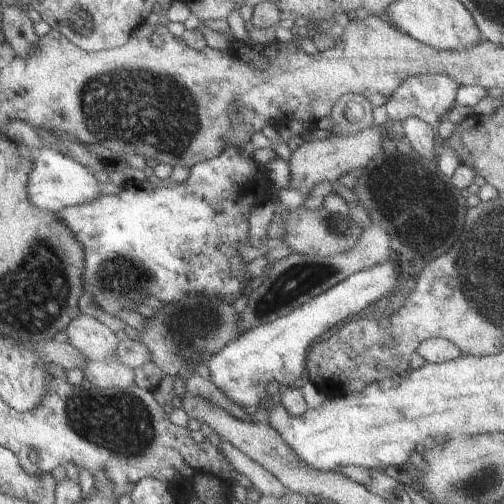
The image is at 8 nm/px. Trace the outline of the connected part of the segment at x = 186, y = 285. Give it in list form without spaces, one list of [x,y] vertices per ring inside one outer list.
[[[228,143],[223,151],[215,157],[203,160],[196,163],[194,166],[189,167],[189,176],[181,182],[181,184],[173,184],[173,186],[158,186],[154,179],[149,179],[145,182],[133,181],[127,182],[121,186],[119,192],[115,194],[100,195],[85,204],[77,204],[77,206],[67,206],[57,212],[57,218],[61,220],[67,229],[74,235],[74,238],[80,243],[83,250],[84,266],[82,273],[83,289],[91,294],[95,304],[99,306],[105,313],[114,316],[113,313],[121,308],[128,308],[135,311],[136,306],[140,303],[145,296],[155,296],[161,302],[165,300],[175,300],[175,302],[182,298],[186,293],[203,293],[204,295],[217,295],[224,302],[233,303],[242,293],[244,288],[248,285],[252,278],[247,272],[247,263],[243,262],[238,257],[239,249],[241,246],[250,246],[250,238],[248,236],[249,230],[249,215],[250,210],[254,208],[249,195],[249,179],[253,174],[264,170],[263,166],[257,164],[252,156],[243,154],[242,146],[237,147]]]

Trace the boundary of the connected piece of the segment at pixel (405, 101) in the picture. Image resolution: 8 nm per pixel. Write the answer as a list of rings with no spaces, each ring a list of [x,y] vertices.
[[[436,73],[412,75],[405,78],[383,104],[388,123],[398,125],[407,118],[415,118],[435,128],[453,107],[454,95],[458,87],[459,85],[455,82]]]

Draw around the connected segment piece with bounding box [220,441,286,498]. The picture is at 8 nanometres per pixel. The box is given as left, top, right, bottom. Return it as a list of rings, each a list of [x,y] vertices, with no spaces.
[[[220,441],[223,454],[227,458],[226,462],[235,469],[237,473],[249,479],[258,495],[272,496],[281,498],[286,492],[286,488],[275,479],[275,477],[267,470],[264,470],[259,464],[252,462],[250,459],[237,456],[237,450],[233,446]]]

